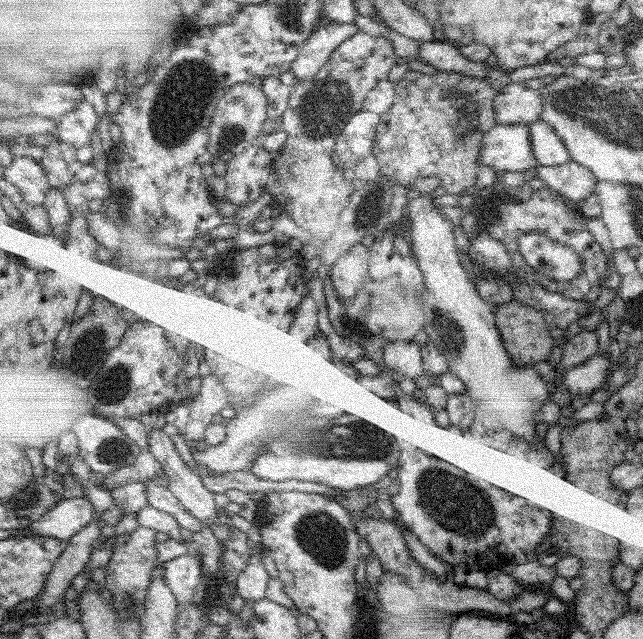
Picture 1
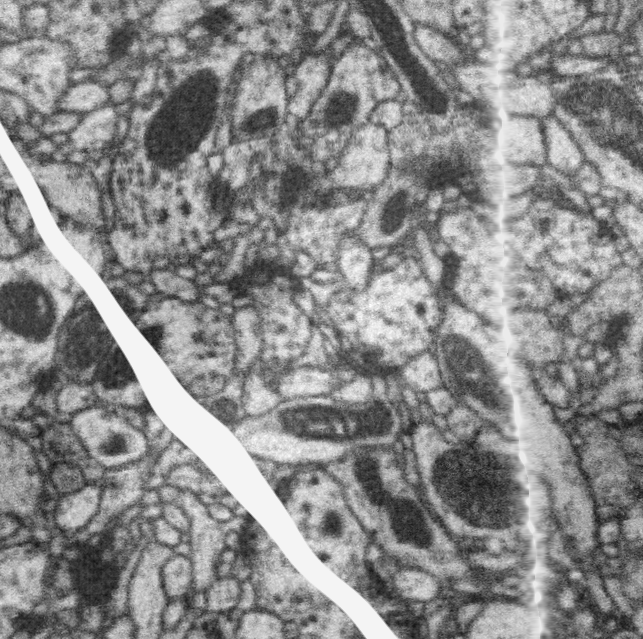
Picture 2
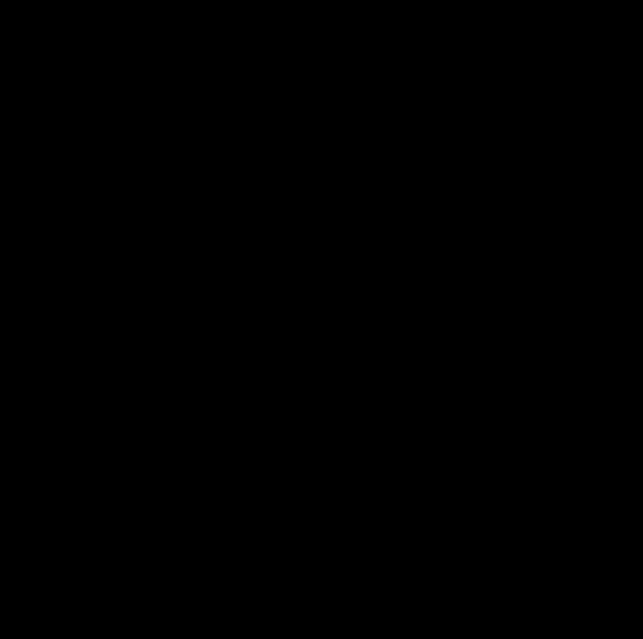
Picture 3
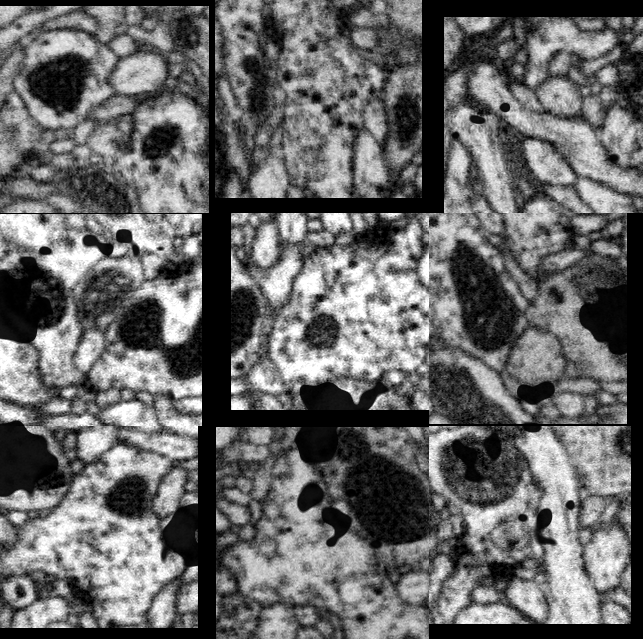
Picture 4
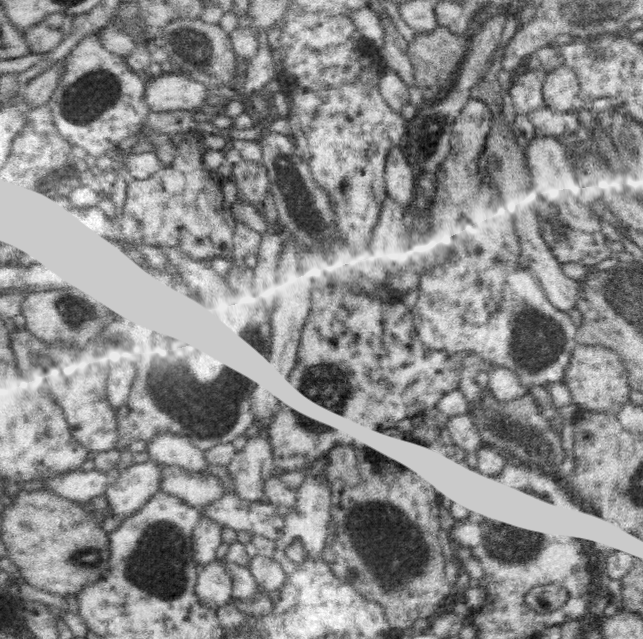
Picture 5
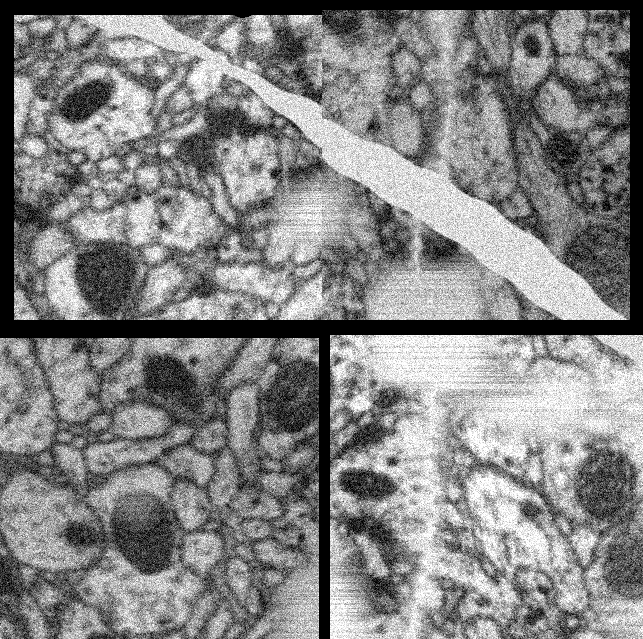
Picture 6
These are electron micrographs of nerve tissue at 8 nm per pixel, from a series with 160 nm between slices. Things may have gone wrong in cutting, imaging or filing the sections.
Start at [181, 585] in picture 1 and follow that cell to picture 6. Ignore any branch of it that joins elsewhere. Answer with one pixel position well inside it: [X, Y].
[202, 548]

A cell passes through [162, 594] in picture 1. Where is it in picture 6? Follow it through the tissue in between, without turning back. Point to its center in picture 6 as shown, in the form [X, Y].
[191, 502]

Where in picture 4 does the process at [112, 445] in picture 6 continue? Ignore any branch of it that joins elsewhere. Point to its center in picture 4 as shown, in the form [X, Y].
[93, 442]

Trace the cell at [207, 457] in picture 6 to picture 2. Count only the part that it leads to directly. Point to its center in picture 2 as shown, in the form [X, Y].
[114, 443]

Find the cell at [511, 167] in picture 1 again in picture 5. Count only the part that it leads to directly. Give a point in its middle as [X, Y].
[549, 167]

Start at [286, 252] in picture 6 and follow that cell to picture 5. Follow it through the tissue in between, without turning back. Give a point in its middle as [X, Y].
[271, 247]

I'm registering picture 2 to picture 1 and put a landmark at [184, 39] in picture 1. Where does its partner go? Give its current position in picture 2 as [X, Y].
[198, 34]

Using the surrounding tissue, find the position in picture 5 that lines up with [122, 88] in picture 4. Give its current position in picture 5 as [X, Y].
[138, 113]

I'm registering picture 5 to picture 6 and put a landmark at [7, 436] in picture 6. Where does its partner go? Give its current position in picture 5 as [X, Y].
[31, 461]

